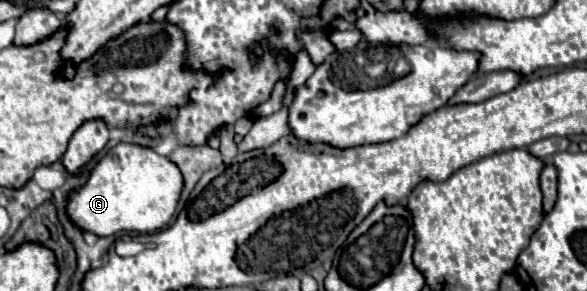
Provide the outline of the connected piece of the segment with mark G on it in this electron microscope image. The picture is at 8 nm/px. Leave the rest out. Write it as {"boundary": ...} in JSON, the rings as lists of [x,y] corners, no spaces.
{"boundary":[[[118,144],[96,162],[86,184],[70,194],[66,214],[76,228],[96,236],[112,236],[116,232],[148,234],[164,228],[172,220],[182,186],[182,174],[168,158],[144,146]]]}

